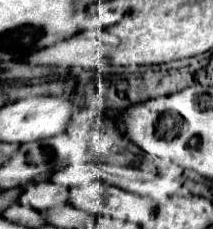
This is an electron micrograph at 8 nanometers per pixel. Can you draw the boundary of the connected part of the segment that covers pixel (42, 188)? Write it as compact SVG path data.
M43 181L43 183L31 183L29 187L25 187L25 191L19 195L17 203L19 205L29 205L37 211L45 211L49 207L61 207L67 205L69 199L69 189Z

